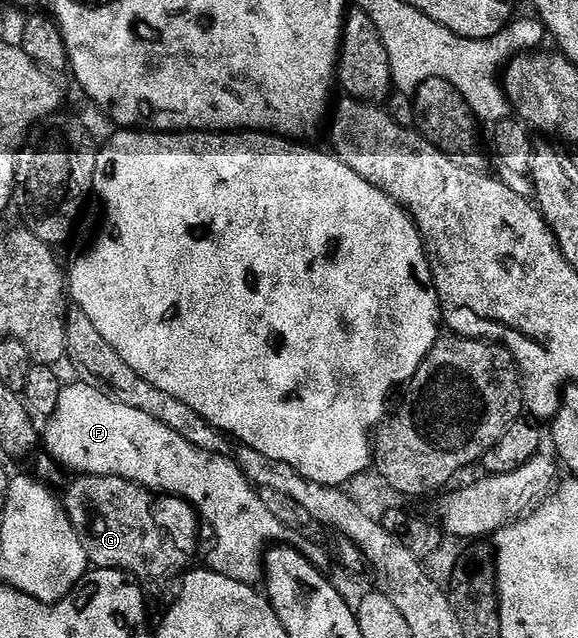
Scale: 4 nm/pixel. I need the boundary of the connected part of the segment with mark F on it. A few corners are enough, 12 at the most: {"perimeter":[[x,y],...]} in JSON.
{"perimeter":[[79,380],[43,446],[74,475],[188,502],[212,570],[257,584],[290,532],[232,457]]}

